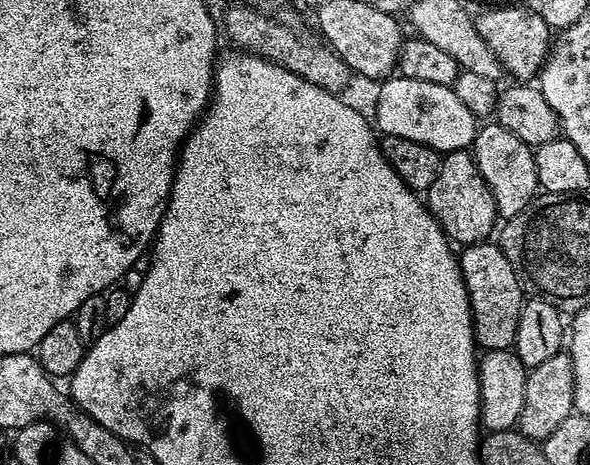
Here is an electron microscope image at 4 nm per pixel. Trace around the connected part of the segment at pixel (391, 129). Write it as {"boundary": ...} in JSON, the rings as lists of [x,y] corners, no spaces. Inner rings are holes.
{"boundary":[[[403,75],[387,77],[379,87],[382,88],[374,103],[372,119],[382,135],[408,137],[408,141],[420,141],[420,145],[428,145],[439,153],[464,151],[473,144],[475,117],[468,113],[464,101],[456,97],[453,87],[432,85],[432,81],[412,81]]]}

